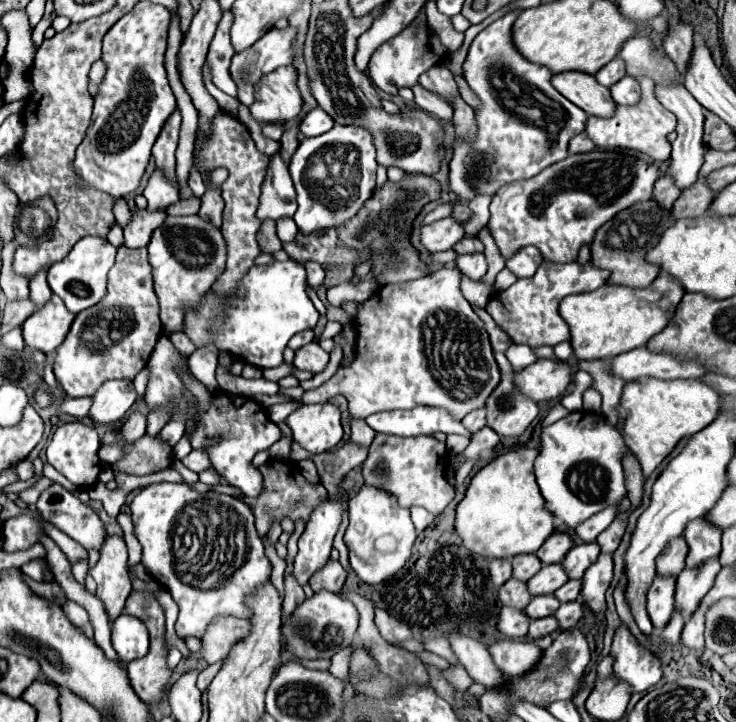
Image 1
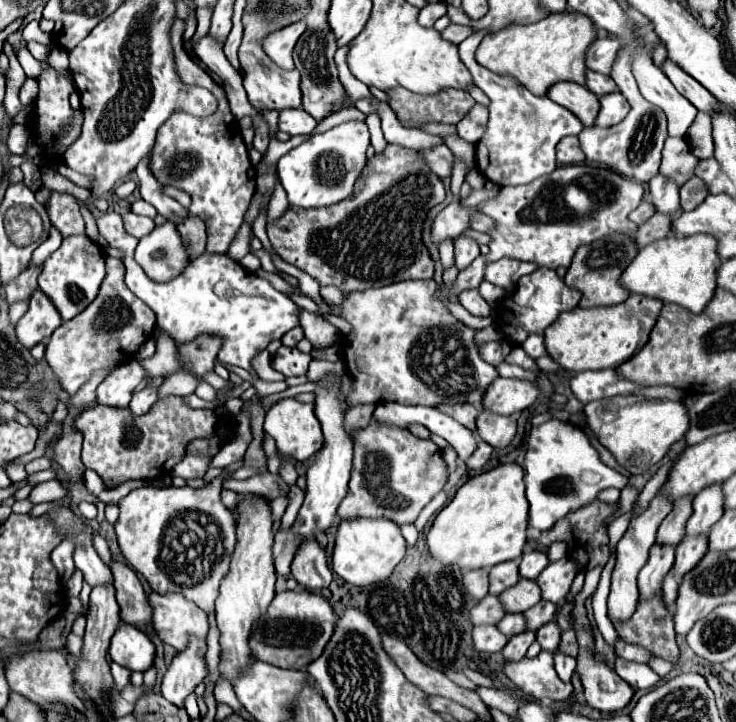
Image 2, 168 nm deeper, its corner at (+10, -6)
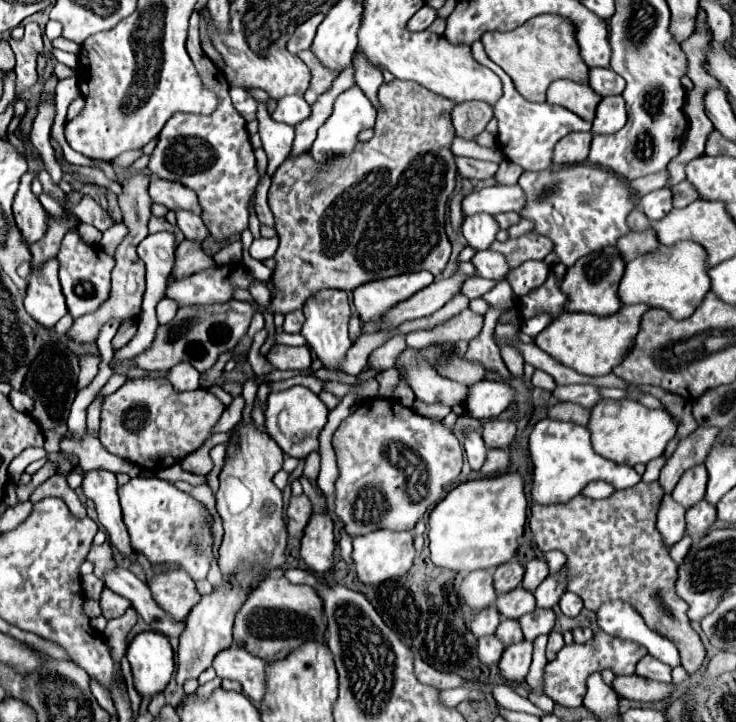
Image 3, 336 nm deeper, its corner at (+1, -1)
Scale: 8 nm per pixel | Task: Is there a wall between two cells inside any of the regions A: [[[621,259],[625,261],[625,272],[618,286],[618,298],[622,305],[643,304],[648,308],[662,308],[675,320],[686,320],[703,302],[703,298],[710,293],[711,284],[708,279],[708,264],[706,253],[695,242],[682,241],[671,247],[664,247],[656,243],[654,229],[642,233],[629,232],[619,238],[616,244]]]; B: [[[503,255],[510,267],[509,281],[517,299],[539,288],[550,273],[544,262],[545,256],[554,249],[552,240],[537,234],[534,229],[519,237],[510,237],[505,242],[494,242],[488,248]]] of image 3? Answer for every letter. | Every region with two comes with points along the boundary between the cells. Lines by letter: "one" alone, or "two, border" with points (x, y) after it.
A: two, border (659, 247), (638, 256), (626, 265)
B: two, border (543, 261), (527, 260), (510, 269)

